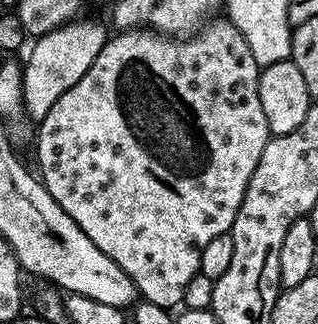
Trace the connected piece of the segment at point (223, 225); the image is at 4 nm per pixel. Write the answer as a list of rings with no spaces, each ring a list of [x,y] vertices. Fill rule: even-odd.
[[[207,21],[201,30],[183,38],[159,34],[157,30],[149,28],[124,30],[115,33],[115,38],[107,37],[92,68],[88,68],[88,72],[84,72],[84,76],[80,76],[80,80],[56,100],[56,104],[45,107],[43,114],[46,115],[38,126],[36,170],[53,200],[96,244],[96,248],[110,256],[128,274],[143,299],[165,308],[177,307],[181,303],[188,280],[198,274],[204,244],[210,243],[215,236],[230,233],[230,225],[236,220],[236,212],[244,200],[248,180],[252,180],[252,172],[256,172],[256,164],[260,164],[260,156],[264,156],[264,148],[272,137],[264,108],[260,108],[260,67],[253,59],[248,41],[231,21],[214,21]]]

